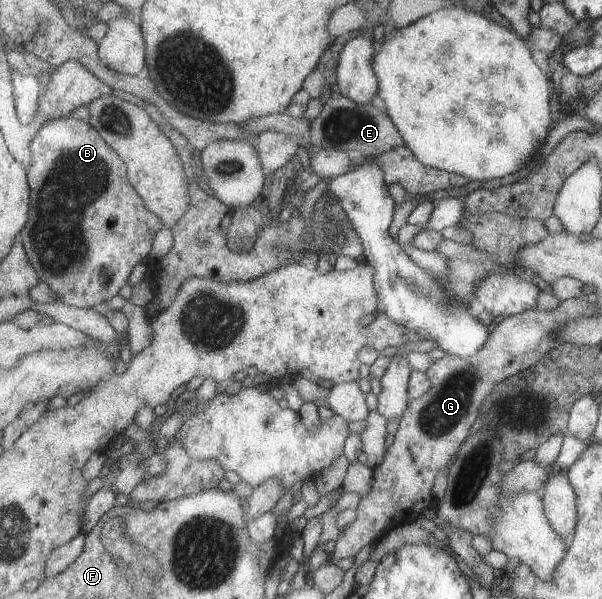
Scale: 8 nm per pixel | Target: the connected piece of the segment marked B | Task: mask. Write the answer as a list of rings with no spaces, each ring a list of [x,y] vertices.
[[[66,117],[65,119],[47,120],[32,140],[32,165],[28,170],[28,181],[30,184],[30,203],[31,210],[29,211],[29,222],[25,225],[25,230],[21,232],[19,238],[25,245],[30,261],[39,273],[40,280],[45,281],[58,294],[58,300],[62,303],[73,305],[74,307],[81,307],[82,309],[90,309],[101,302],[108,303],[113,300],[121,288],[125,284],[129,284],[129,278],[135,270],[137,264],[146,263],[147,258],[151,257],[151,250],[153,250],[153,238],[159,230],[165,228],[163,219],[154,212],[151,212],[146,207],[146,202],[143,197],[137,192],[137,189],[130,183],[128,177],[128,168],[121,155],[109,146],[109,143],[101,136],[101,133],[88,121],[83,119],[75,119],[73,117]]]

